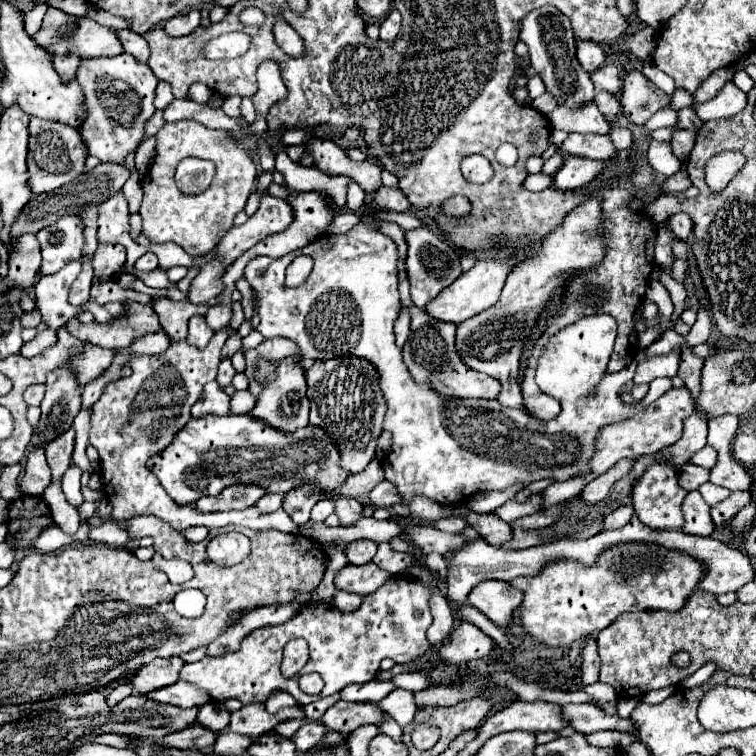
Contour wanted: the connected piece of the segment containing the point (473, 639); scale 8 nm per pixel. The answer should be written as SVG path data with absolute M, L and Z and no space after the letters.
M463 621L459 629L453 631L453 635L443 643L439 649L441 661L449 665L459 665L471 659L483 659L495 649L495 641L485 635L477 625Z

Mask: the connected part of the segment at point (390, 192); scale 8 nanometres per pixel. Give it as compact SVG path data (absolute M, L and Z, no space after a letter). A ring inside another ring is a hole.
M381 187L375 193L375 203L385 209L385 211L399 211L405 213L411 209L411 203L407 201L407 197L401 193L401 189L389 189L389 187Z

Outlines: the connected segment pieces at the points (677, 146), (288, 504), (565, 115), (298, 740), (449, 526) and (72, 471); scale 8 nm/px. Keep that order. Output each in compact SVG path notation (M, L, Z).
M675 129L673 131L673 153L683 163L689 157L689 151L693 149L693 141L695 141L695 133L693 131L689 131L689 129Z
M305 483L299 485L295 489L291 489L285 499L283 499L283 509L287 511L287 515L293 519L295 525L307 523L309 521L309 513L313 509L313 505L321 499L321 495L325 495L327 491L321 491L321 487L315 487L315 483Z
M587 103L583 109L569 109L569 107L557 107L549 115L549 123L553 129L565 129L565 131L577 131L577 133L609 133L609 123L597 109L597 105Z
M309 721L297 731L297 735L293 737L293 743L297 745L299 753L305 753L305 751L313 749L315 745L319 745L323 741L325 733L327 733L327 729L321 721Z
M445 517L445 519L435 521L433 527L439 531L445 531L445 533L451 533L451 535L463 535L467 523L461 517Z
M69 467L69 471L63 477L63 491L67 495L67 501L75 507L81 507L83 495L81 495L81 469L79 467Z

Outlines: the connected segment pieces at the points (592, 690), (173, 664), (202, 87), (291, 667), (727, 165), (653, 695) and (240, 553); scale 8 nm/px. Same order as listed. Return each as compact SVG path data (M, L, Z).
M593 683L593 685L587 685L585 691L589 695L593 695L597 701L609 701L609 703L615 703L617 701L617 695L615 695L615 689L611 685L605 685L605 683Z
M171 657L171 659L155 659L149 665L141 667L133 679L133 695L147 695L155 689L173 685L179 681L179 671L183 667L183 659Z
M193 83L193 87L189 87L189 99L195 103L207 103L211 99L213 91L205 85L205 83Z
M291 639L287 645L285 645L285 655L283 655L283 663L281 663L281 673L289 679L289 677L295 677L303 665L307 663L309 659L309 651L307 651L307 643L305 639Z
M721 151L713 155L705 165L705 181L713 193L721 193L729 181L741 171L745 157L737 151Z
M659 689L659 691L649 691L649 693L645 693L645 695L641 697L641 701L643 701L643 703L651 703L651 705L655 705L655 703L665 701L669 695L673 695L673 691L675 691L675 689Z
M227 533L217 535L209 541L207 555L216 565L233 566L241 563L245 555L249 555L249 539L243 533Z

